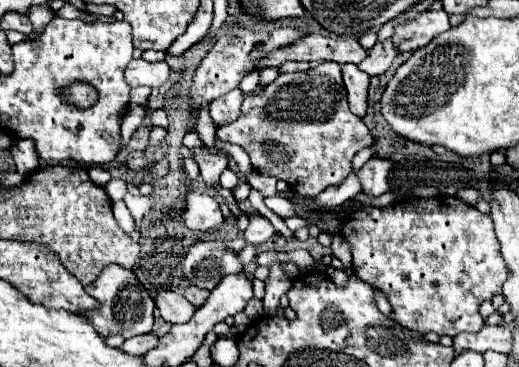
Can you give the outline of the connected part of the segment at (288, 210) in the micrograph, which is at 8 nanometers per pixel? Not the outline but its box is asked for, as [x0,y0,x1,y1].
[264,195,296,218]

